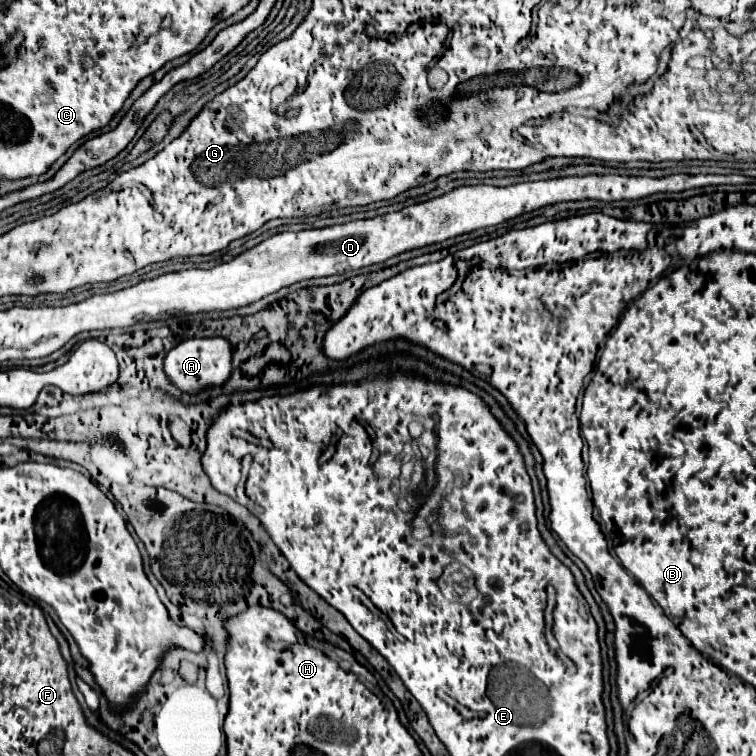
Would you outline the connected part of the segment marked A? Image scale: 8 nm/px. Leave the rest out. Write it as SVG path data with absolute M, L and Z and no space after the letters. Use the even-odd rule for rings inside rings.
M188 338L168 352L164 360L164 372L180 390L196 394L206 386L222 386L230 378L230 360L232 346L226 338Z

